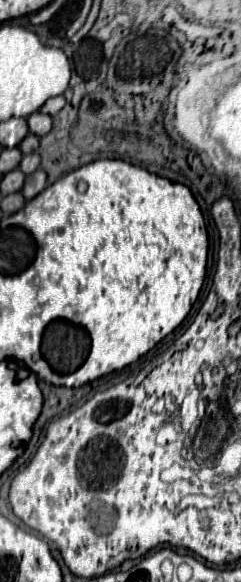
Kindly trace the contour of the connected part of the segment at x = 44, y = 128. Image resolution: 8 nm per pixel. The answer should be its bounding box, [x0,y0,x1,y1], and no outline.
[28,113,52,137]

